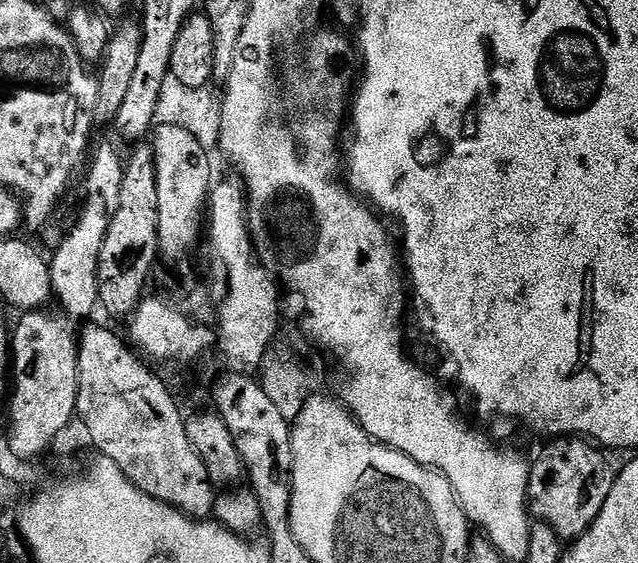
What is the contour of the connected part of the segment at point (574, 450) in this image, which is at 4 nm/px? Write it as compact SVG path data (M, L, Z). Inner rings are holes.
M566 436L563 438L558 438L556 440L550 441L548 445L549 447L547 447L546 450L543 451L537 459L532 459L529 468L529 504L527 509L530 515L532 515L532 517L536 519L537 522L545 522L546 524L548 524L548 526L551 527L551 529L555 531L558 537L560 537L562 540L576 540L578 538L582 538L586 534L586 532L591 528L591 524L599 516L599 512L603 508L603 504L607 504L607 496L611 496L611 488L613 487L615 466L613 470L612 464L604 458L604 456L606 457L606 455L602 453L602 451L598 449L598 447L594 445L594 443L580 436Z

